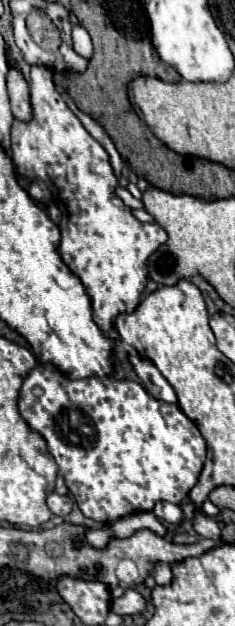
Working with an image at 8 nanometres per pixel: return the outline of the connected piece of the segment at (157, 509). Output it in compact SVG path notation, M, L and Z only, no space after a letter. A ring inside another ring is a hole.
M159 500L159 502L153 506L153 514L155 514L157 518L161 518L161 520L167 520L169 524L177 524L177 522L183 520L181 508L175 506L175 504L171 504L171 502L163 502L163 500Z

